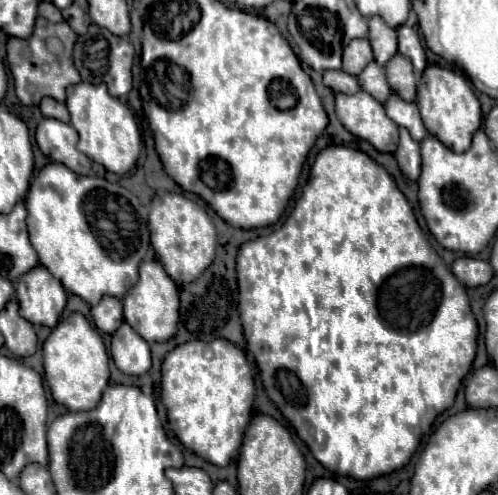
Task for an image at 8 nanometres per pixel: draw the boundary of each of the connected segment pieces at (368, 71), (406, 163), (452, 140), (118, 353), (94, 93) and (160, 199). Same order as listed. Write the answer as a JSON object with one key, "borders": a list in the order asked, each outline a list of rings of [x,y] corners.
{"borders":[[[[369,62],[367,68],[357,76],[359,78],[359,86],[363,90],[367,90],[375,100],[379,100],[381,104],[389,98],[391,88],[387,86],[387,78],[385,78],[385,68],[379,66],[377,62]]],[[[405,128],[399,130],[399,146],[397,146],[395,158],[397,158],[397,164],[399,164],[401,172],[407,178],[411,178],[411,180],[417,180],[419,178],[419,172],[421,172],[419,142],[415,142]]],[[[427,66],[423,72],[423,78],[417,84],[415,102],[419,106],[425,128],[435,138],[439,138],[447,148],[451,148],[455,152],[465,152],[471,146],[473,132],[481,126],[481,106],[479,106],[475,92],[471,90],[469,80],[465,80],[463,76],[459,76],[447,68]]],[[[123,322],[119,330],[113,334],[111,340],[111,356],[115,360],[115,366],[123,374],[131,376],[141,376],[151,368],[151,354],[149,354],[149,344]]],[[[79,82],[67,88],[67,108],[71,126],[79,132],[79,150],[93,162],[115,174],[129,173],[135,167],[142,147],[141,135],[133,111],[109,96],[105,86]]],[[[167,192],[151,200],[149,232],[151,232],[151,246],[159,262],[177,284],[187,284],[199,278],[199,274],[203,274],[203,270],[215,258],[215,246],[217,246],[215,226],[207,216],[207,212],[199,208],[193,200],[185,198],[183,194]]]]}

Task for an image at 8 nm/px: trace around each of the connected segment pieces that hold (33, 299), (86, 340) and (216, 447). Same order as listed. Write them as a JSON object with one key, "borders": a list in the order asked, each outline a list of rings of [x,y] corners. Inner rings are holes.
{"borders":[[[[35,266],[23,274],[15,284],[19,314],[31,324],[43,324],[53,328],[67,302],[67,292],[61,282],[45,268]]],[[[73,312],[51,330],[43,344],[43,368],[55,402],[69,410],[93,410],[97,406],[109,382],[109,356],[99,332],[81,312]]],[[[215,338],[211,342],[191,340],[173,348],[161,366],[161,402],[167,408],[169,430],[179,438],[179,442],[193,450],[203,460],[215,466],[227,466],[237,454],[243,432],[251,420],[251,408],[255,398],[255,384],[245,352],[225,338]]]]}

